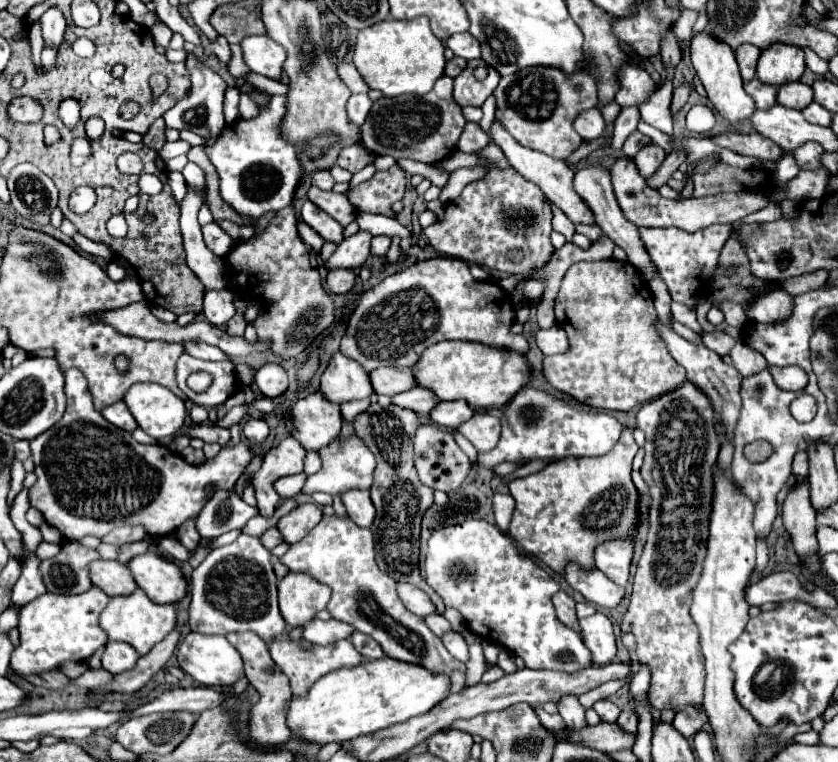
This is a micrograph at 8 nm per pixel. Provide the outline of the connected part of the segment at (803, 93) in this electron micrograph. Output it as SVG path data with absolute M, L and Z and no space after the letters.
M784 83L778 87L778 103L788 107L788 109L798 109L802 111L806 105L810 105L814 101L814 91L810 85L806 83Z

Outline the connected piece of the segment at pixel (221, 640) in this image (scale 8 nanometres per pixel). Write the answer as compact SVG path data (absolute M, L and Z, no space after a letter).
M190 631L178 645L178 663L184 673L192 675L198 683L208 687L228 687L244 675L244 661L240 653L222 635L202 635Z

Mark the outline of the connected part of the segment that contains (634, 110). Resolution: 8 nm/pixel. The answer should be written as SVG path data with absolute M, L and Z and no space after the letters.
M624 107L616 119L614 125L614 139L612 139L612 147L614 149L622 149L626 137L636 131L636 125L640 121L640 111L638 107Z

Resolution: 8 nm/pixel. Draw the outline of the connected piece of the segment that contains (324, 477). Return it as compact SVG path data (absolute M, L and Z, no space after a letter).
M352 433L350 437L338 435L334 441L330 441L330 445L326 445L326 449L318 451L318 455L322 459L322 467L318 473L308 475L308 481L302 489L306 495L312 495L316 491L336 495L336 493L344 493L350 489L366 489L368 491L372 487L376 457L374 457L374 453L370 453L366 443L356 433Z

